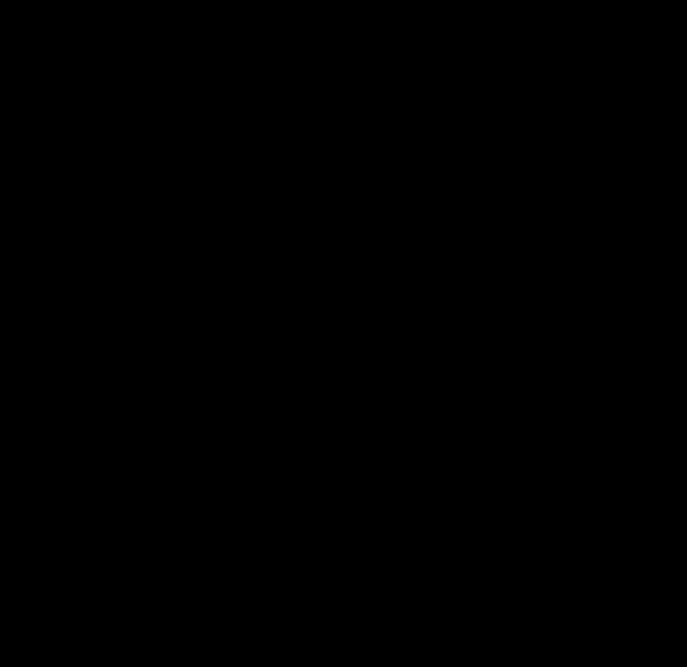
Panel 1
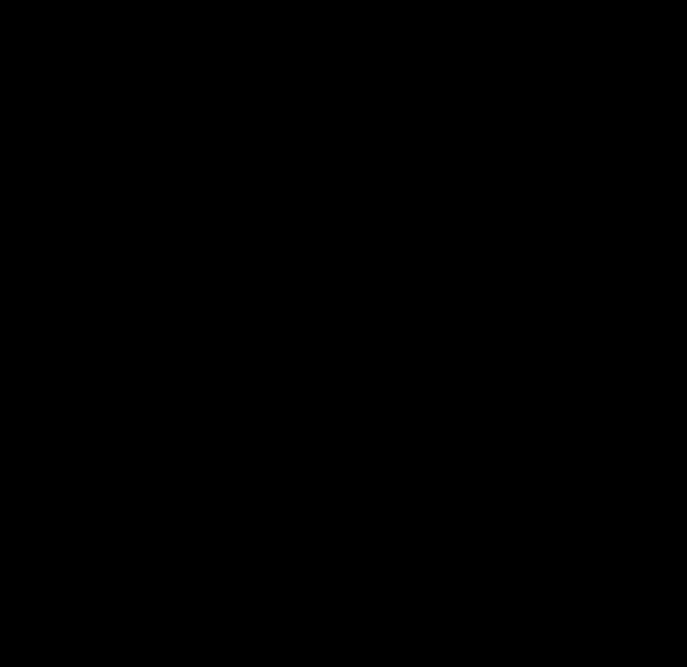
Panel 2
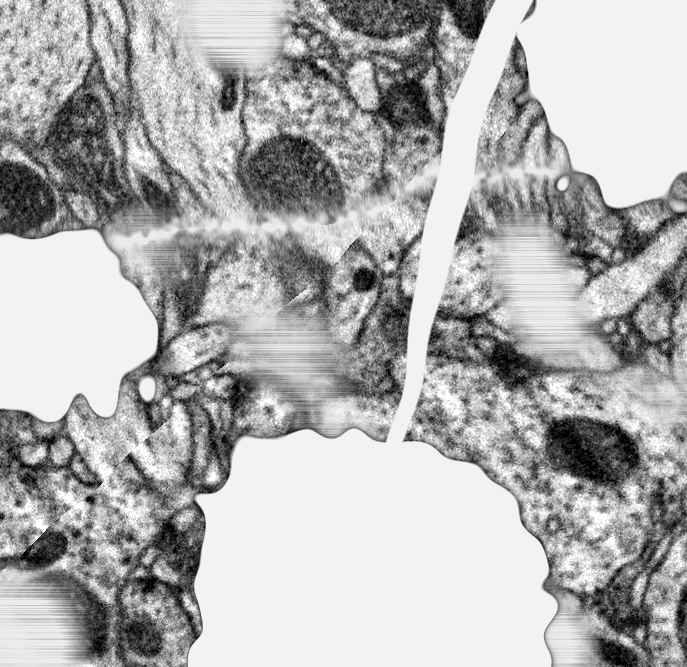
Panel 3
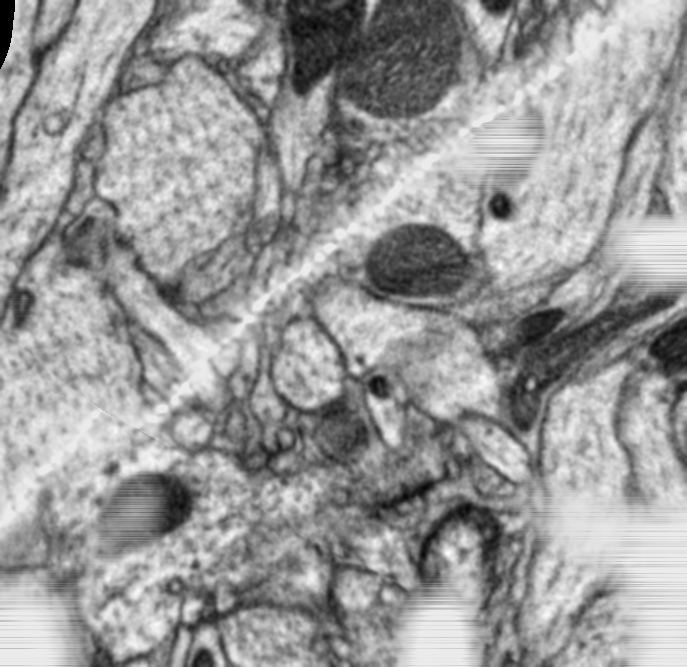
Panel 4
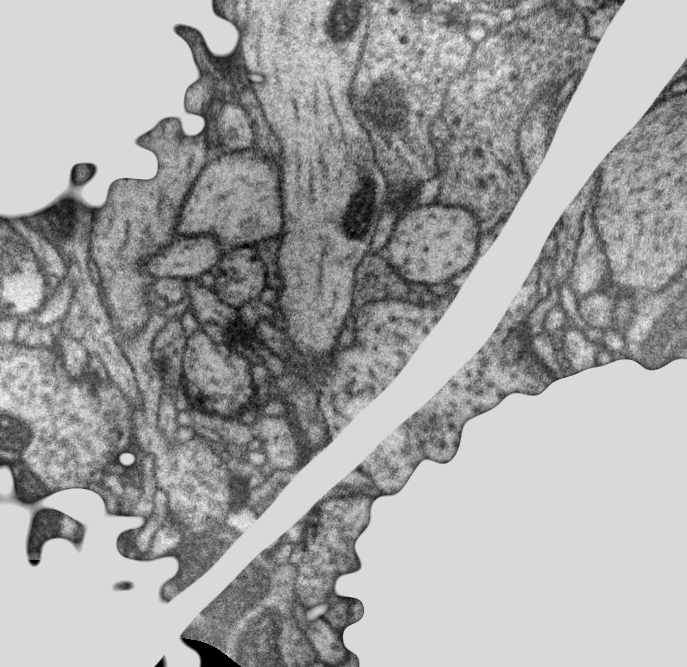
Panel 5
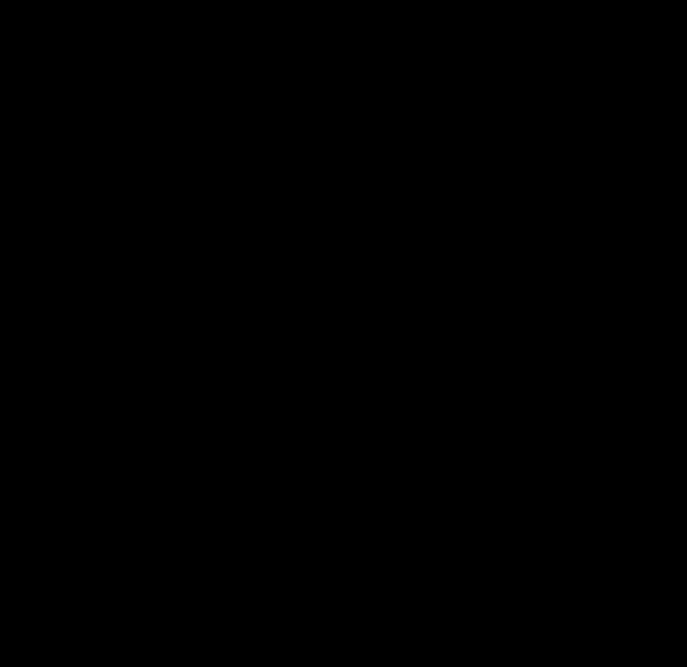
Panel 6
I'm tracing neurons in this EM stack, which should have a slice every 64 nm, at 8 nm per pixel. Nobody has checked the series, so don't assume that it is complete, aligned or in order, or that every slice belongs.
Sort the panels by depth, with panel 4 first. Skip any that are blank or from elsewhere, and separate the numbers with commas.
4, 3, 5

